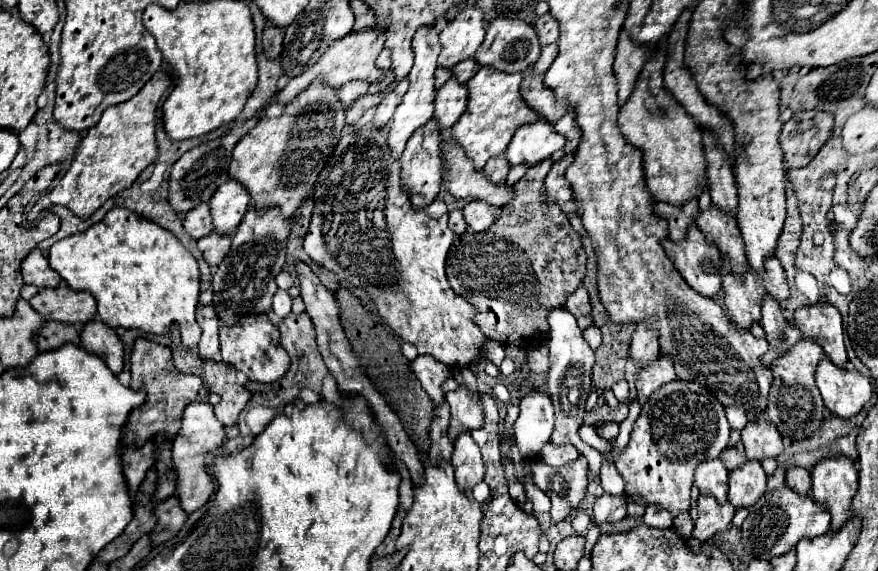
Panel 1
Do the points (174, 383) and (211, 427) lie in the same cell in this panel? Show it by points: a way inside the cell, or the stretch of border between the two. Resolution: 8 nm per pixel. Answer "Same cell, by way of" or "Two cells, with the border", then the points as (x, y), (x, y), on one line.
Two cells, with the border (173, 440), (173, 438), (175, 438), (175, 436), (180, 432), (182, 417), (185, 408), (190, 403), (197, 401)

